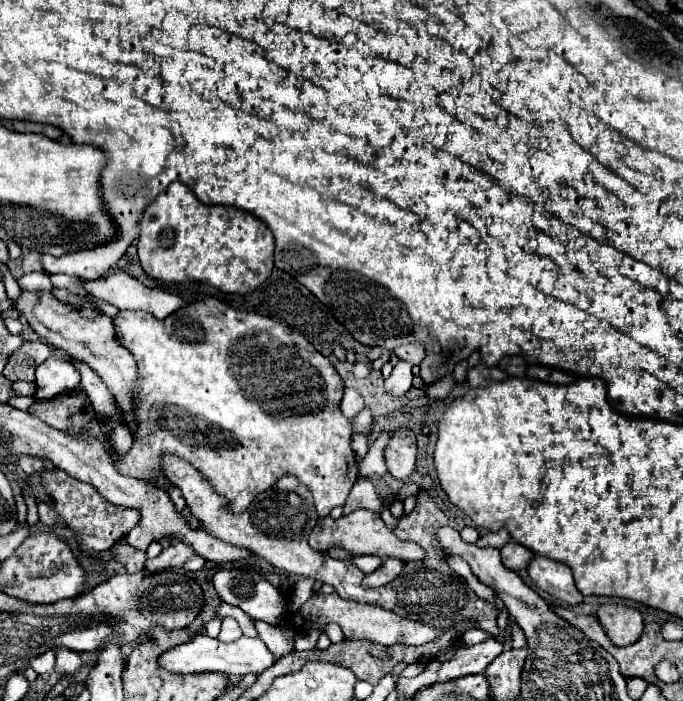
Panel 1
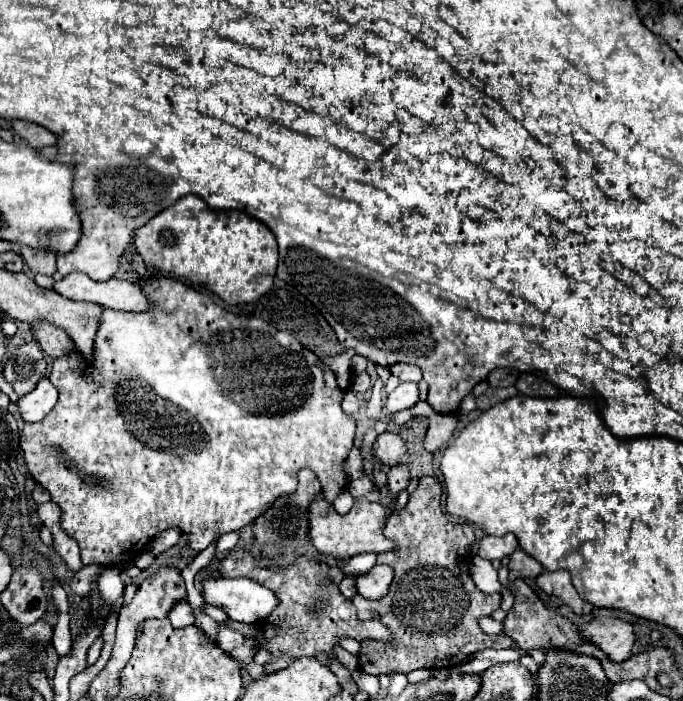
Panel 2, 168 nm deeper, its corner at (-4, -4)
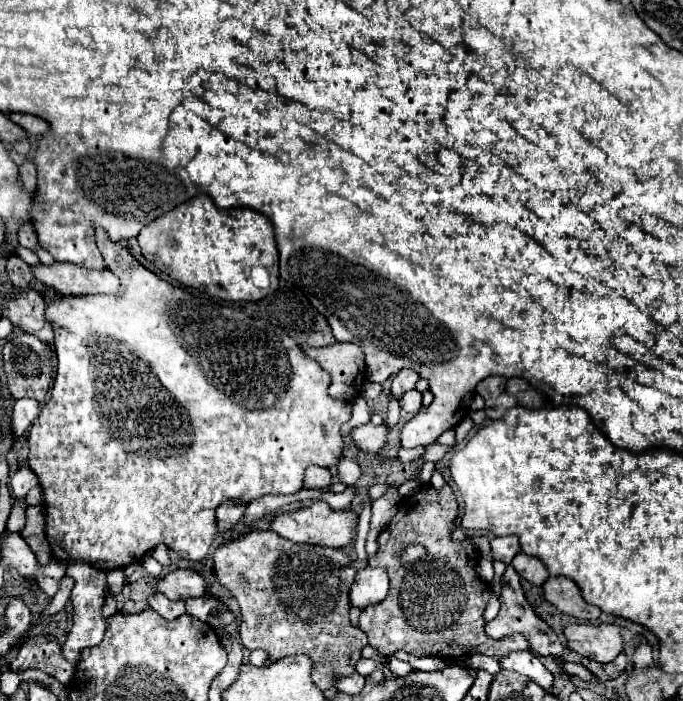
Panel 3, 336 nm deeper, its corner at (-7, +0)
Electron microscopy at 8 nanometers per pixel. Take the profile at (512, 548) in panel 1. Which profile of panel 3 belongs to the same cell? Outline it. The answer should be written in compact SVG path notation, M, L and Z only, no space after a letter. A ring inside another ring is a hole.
M520 552L520 554L514 556L512 566L514 566L514 570L522 578L526 578L528 582L532 582L536 586L542 586L548 580L548 576L550 576L548 570L546 570L546 566L544 566L544 562L540 562L536 556L528 556L524 552Z

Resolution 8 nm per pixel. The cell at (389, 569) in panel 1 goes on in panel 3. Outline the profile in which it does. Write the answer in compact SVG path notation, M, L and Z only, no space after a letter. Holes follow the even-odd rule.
M366 566L356 572L356 580L350 588L350 604L366 608L378 604L388 594L388 574L384 568Z

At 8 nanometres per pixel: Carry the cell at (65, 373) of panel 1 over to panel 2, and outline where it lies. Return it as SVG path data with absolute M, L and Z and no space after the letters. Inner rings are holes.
M43 378L33 392L17 400L21 418L25 422L41 422L57 404L57 388Z

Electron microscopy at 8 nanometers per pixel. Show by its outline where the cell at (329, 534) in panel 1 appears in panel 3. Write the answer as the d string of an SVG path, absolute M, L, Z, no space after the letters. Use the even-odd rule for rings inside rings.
M316 500L308 508L300 508L296 512L276 516L272 520L272 530L292 542L308 542L308 544L318 544L318 546L328 546L328 548L344 548L354 540L356 524L358 524L358 512L354 512L352 508L336 512L324 500Z

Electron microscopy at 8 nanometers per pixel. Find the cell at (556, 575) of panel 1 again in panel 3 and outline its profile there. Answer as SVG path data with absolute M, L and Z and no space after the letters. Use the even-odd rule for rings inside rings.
M550 576L544 584L544 596L550 604L560 608L564 614L570 614L580 620L594 622L600 616L600 608L586 604L586 600L580 594L580 588L574 584L574 580L566 576Z

